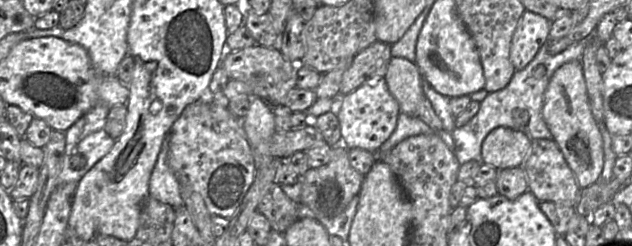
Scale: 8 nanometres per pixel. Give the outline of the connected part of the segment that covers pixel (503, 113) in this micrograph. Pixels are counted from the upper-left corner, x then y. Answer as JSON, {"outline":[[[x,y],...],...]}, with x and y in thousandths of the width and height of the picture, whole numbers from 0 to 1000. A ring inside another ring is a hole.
{"outline":[[[930,146],[915,175],[900,183],[883,220],[869,211],[870,163],[867,159],[853,199],[842,248],[826,285],[815,289],[805,341],[788,370],[775,374],[761,415],[755,463],[734,512],[720,516],[714,537],[720,573],[718,626],[731,671],[741,654],[753,650],[763,659],[763,585],[769,553],[786,516],[802,516],[818,533],[828,533],[840,565],[875,565],[859,472],[858,435],[861,382],[877,293],[891,260],[902,248],[918,248],[929,183]],[[816,443],[829,443],[837,459],[837,496],[832,512],[816,512],[812,459]]]}

